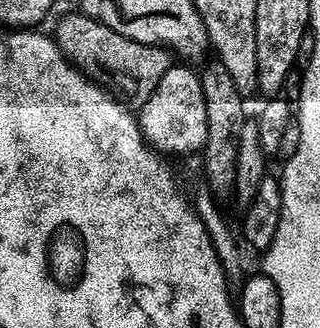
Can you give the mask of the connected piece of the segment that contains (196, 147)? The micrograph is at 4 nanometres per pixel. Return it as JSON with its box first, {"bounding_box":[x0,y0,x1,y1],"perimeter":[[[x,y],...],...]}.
{"bounding_box":[138,66,208,156],"perimeter":[[[174,66],[162,74],[162,82],[154,86],[154,94],[139,105],[138,119],[144,139],[161,154],[173,152],[176,156],[188,156],[191,152],[203,153],[208,141],[206,122],[206,98],[202,98],[200,77],[188,68]]]}

